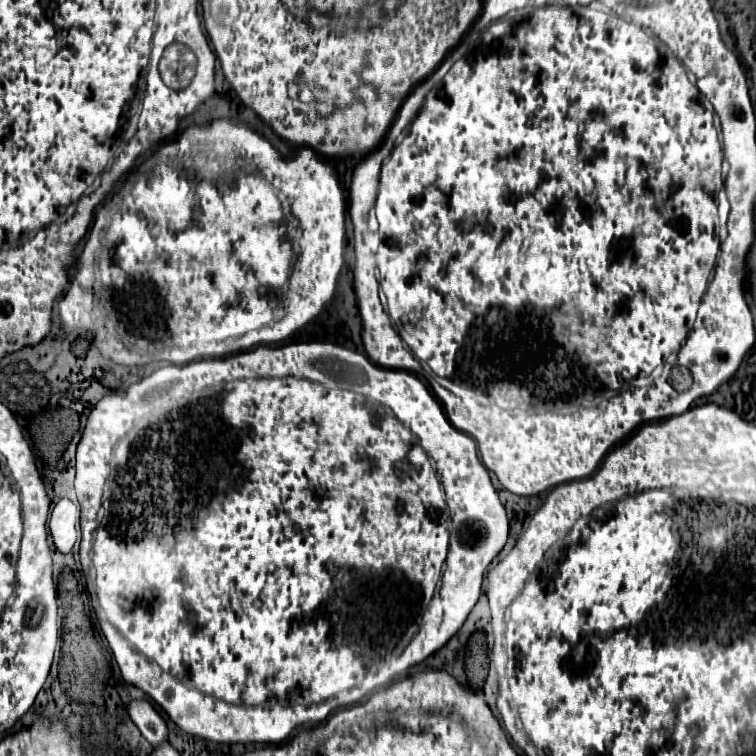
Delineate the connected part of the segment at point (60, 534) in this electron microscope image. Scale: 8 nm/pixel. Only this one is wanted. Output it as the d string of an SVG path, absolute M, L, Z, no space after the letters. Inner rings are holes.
M69 498L59 500L51 510L49 532L57 552L69 554L73 550L73 544L77 540L77 528L75 528L77 518L79 518L79 506Z

